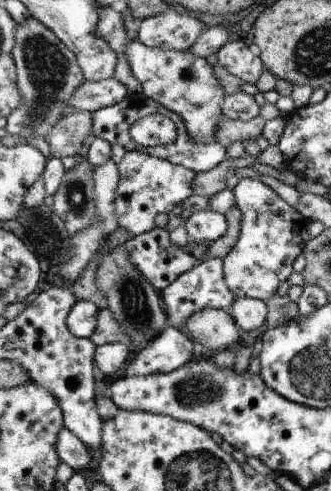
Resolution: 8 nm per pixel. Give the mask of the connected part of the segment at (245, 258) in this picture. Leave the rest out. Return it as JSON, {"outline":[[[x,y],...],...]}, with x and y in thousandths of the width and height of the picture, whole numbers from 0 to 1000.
{"outline":[[[779,363],[728,365],[704,391],[731,442],[713,495],[674,523],[674,558],[713,605],[743,603],[804,615],[876,564],[888,530],[940,489],[931,475],[937,448]]]}

